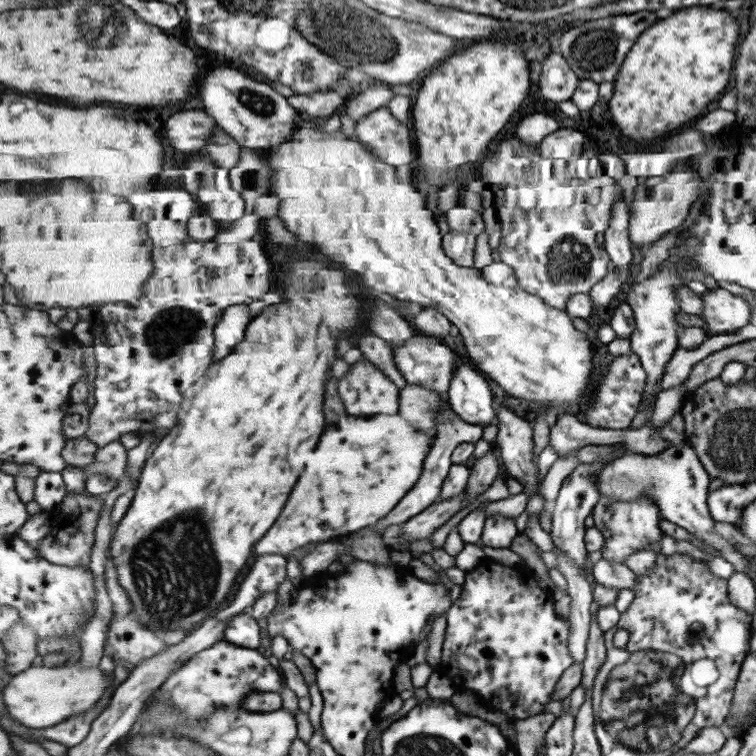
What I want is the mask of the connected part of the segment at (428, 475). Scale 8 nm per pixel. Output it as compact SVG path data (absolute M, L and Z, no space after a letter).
M449 406L443 408L443 412L439 414L437 418L437 438L435 438L434 444L431 447L430 456L426 458L426 464L424 466L423 476L419 479L417 485L407 493L407 496L394 508L394 510L387 514L385 518L381 518L377 524L373 525L373 529L381 531L383 534L387 526L391 524L405 524L408 520L411 520L414 516L417 516L420 512L423 512L425 508L436 503L441 496L441 490L443 490L443 484L449 476L451 464L451 454L453 450L461 444L461 442L476 443L483 438L483 427L481 425L474 425L465 422L457 413L453 410L449 410Z

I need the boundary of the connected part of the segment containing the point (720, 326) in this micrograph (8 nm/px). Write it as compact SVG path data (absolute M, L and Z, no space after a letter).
M719 287L699 295L703 302L699 316L707 326L707 334L731 334L749 323L751 306L743 298Z

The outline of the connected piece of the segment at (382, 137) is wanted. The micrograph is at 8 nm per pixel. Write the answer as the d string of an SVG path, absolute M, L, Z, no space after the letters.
M388 106L374 110L355 124L358 140L367 144L382 162L398 167L416 160L416 152L413 152L413 142L411 142L412 130L409 130L409 125L400 122Z

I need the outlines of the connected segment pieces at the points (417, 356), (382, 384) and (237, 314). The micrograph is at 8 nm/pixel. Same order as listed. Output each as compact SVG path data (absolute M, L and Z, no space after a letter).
M415 336L395 350L395 364L409 384L448 394L457 367L457 352L438 337Z
M367 358L351 364L349 374L345 374L339 382L339 392L343 394L349 414L394 415L400 409L402 390Z
M237 304L229 308L215 327L215 362L227 358L235 350L235 346L243 342L250 323L248 304Z

